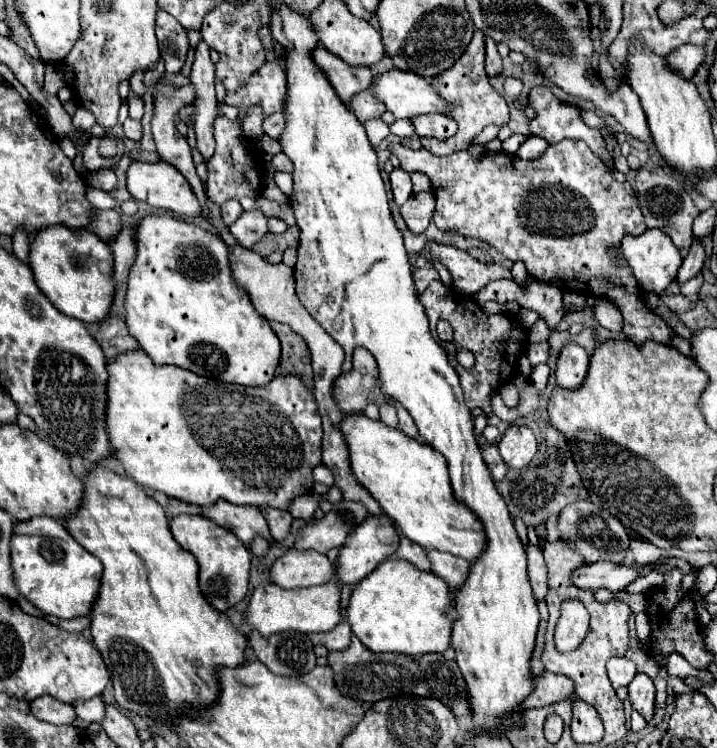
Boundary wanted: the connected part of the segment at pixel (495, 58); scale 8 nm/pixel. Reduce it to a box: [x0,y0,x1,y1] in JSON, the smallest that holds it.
[485,40,503,76]

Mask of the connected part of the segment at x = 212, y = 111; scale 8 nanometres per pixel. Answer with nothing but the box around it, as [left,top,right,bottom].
[191,42,217,160]

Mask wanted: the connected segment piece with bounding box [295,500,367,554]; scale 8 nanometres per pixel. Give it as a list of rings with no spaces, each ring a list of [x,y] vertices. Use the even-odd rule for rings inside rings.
[[[341,500],[325,514],[323,520],[309,522],[295,542],[295,550],[317,550],[327,554],[333,548],[345,544],[347,534],[355,528],[355,522],[361,524],[367,518],[367,508],[359,502]]]

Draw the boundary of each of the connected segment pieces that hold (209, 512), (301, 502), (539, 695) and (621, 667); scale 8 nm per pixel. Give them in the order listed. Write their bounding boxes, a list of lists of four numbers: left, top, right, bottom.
[[201,502,273,546],[289,494,319,520],[523,672,573,708],[607,658,637,688]]

